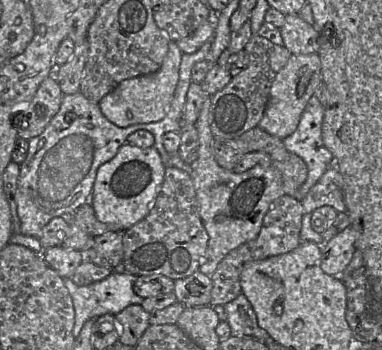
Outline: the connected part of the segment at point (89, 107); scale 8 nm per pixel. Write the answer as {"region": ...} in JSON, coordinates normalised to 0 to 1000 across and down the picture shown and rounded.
{"region":[[[547,111],[510,151],[476,154],[469,231],[453,289],[435,331],[414,349],[314,366],[270,329],[257,294],[233,289],[212,263],[165,271],[152,323],[115,374],[73,400],[73,440],[52,469],[42,549],[52,663],[68,674],[105,680],[113,649],[134,626],[165,620],[181,629],[204,591],[236,574],[257,480],[306,440],[340,383],[385,371],[403,386],[403,420],[411,431],[435,431],[427,414],[429,383],[448,374],[471,380],[476,369],[487,271],[503,237],[503,194],[516,177],[537,171],[552,131],[555,111]]]}

